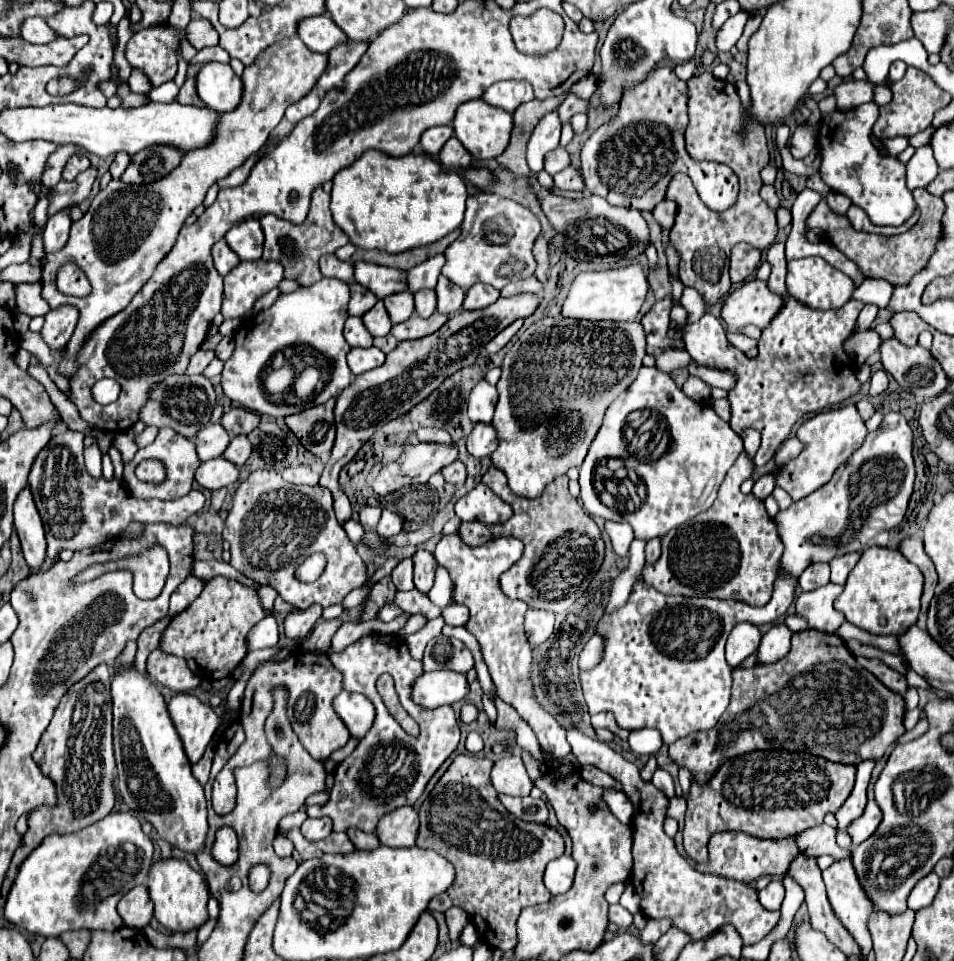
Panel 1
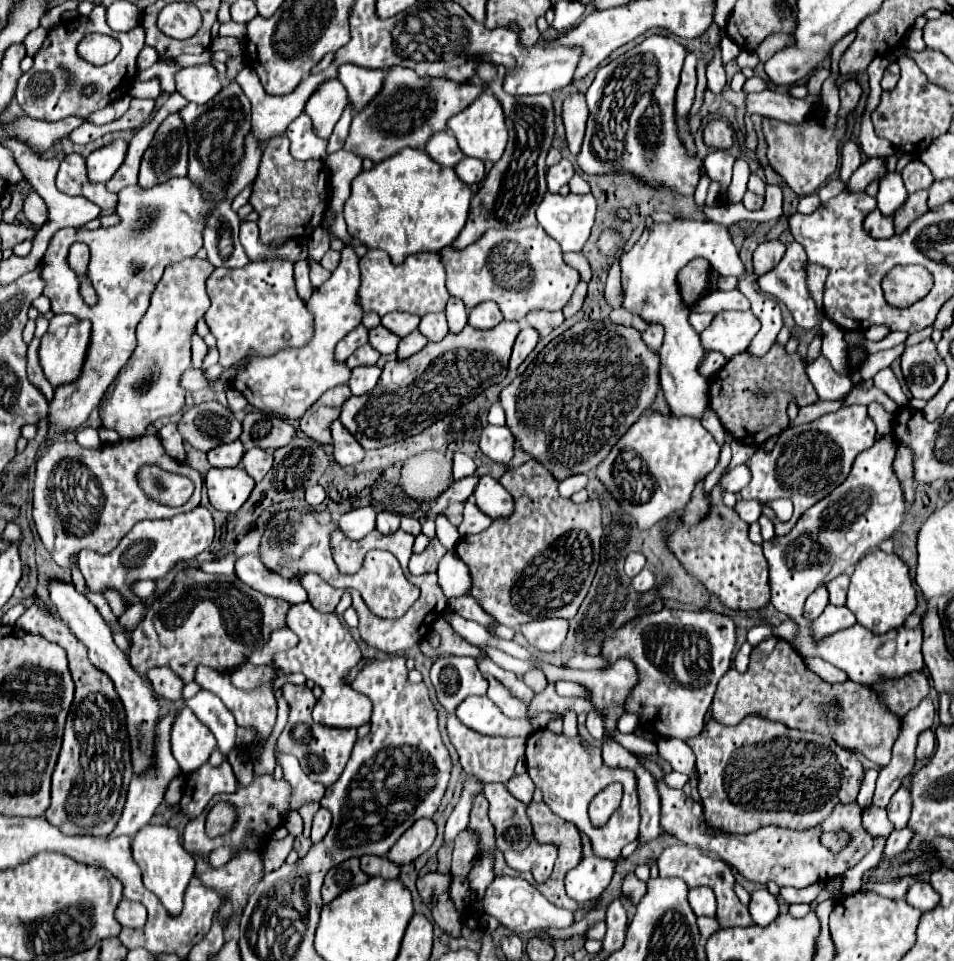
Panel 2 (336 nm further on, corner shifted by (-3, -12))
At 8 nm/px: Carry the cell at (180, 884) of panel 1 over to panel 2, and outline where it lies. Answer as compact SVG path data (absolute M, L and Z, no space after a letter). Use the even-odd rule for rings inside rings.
M148 823L134 837L134 841L132 841L132 855L134 855L136 863L142 869L142 883L144 883L144 887L148 891L152 891L160 899L160 903L164 905L164 909L172 917L178 917L182 913L184 893L186 893L186 887L188 887L190 879L194 877L194 865L196 865L192 855L188 855L188 851L182 847L178 831L174 827Z

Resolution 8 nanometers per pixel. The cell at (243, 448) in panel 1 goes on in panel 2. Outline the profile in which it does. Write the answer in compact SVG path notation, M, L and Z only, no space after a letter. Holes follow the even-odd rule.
M248 449L242 457L242 467L244 471L258 483L272 467L272 453L264 451L264 449Z

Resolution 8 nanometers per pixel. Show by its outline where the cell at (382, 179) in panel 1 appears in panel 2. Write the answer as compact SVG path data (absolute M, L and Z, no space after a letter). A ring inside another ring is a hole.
M406 147L404 151L376 163L370 171L362 171L352 181L352 195L344 205L344 219L348 233L368 249L382 249L390 255L394 265L400 265L408 255L420 251L442 251L462 231L470 209L470 187L458 179L454 169L440 167L424 151Z

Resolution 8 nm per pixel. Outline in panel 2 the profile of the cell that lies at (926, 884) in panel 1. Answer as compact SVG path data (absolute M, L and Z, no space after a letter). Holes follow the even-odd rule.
M916 881L910 885L908 893L906 893L906 901L908 905L920 909L920 911L930 911L938 905L938 893L932 889L930 883L926 881Z

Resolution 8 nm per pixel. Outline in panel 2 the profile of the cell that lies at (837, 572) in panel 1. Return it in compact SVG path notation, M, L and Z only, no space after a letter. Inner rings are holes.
M838 575L836 579L832 579L826 589L830 593L830 603L832 605L844 605L846 603L846 591L848 591L848 583L850 583L850 575Z

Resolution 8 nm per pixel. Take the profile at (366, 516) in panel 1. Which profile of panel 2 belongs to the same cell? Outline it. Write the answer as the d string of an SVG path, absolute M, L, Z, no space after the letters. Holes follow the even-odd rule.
M374 507L354 509L354 511L346 513L346 515L342 515L338 523L340 523L340 529L344 531L346 537L350 537L350 539L362 539L370 531L374 531L376 511L374 511Z

